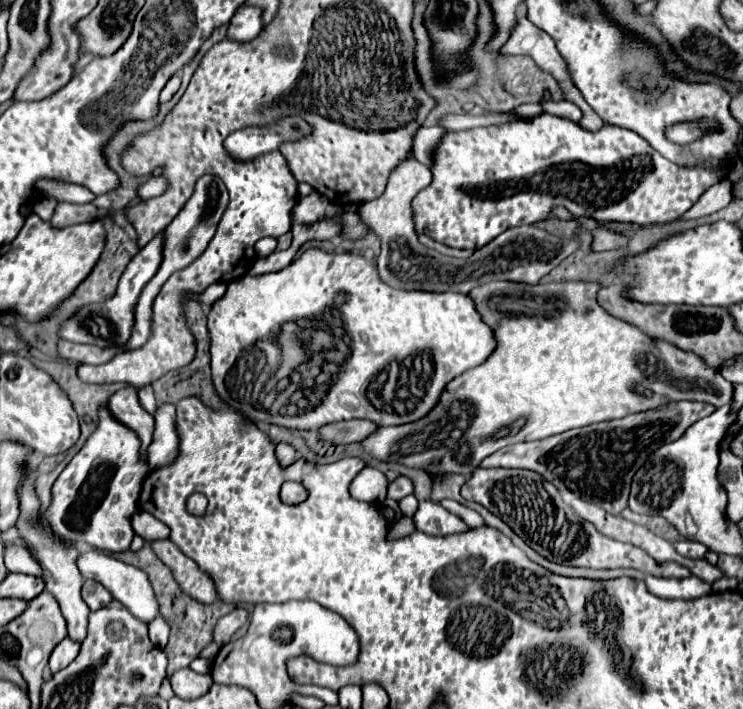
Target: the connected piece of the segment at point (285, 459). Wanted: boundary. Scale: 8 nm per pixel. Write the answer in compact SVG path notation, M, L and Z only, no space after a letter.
M279 442L279 444L277 444L277 448L275 448L275 454L277 454L277 458L279 458L279 462L281 462L283 466L293 464L293 462L295 462L295 458L297 458L295 448L293 448L291 444L287 444L287 442Z

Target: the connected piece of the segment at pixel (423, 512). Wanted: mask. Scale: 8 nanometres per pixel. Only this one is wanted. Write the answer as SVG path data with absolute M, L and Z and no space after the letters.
M431 500L419 502L419 510L415 512L413 518L415 518L415 526L421 532L433 536L449 536L469 530L469 526L463 520L459 520L459 516L447 512L441 504Z

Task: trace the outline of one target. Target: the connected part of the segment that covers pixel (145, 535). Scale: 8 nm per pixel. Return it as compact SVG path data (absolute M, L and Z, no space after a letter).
M137 510L133 516L133 530L137 536L141 536L145 542L155 542L155 540L165 540L169 536L169 528L157 520L155 516Z

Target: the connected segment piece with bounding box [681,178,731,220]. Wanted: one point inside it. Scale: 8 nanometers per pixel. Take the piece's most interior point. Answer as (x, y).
(718, 196)

